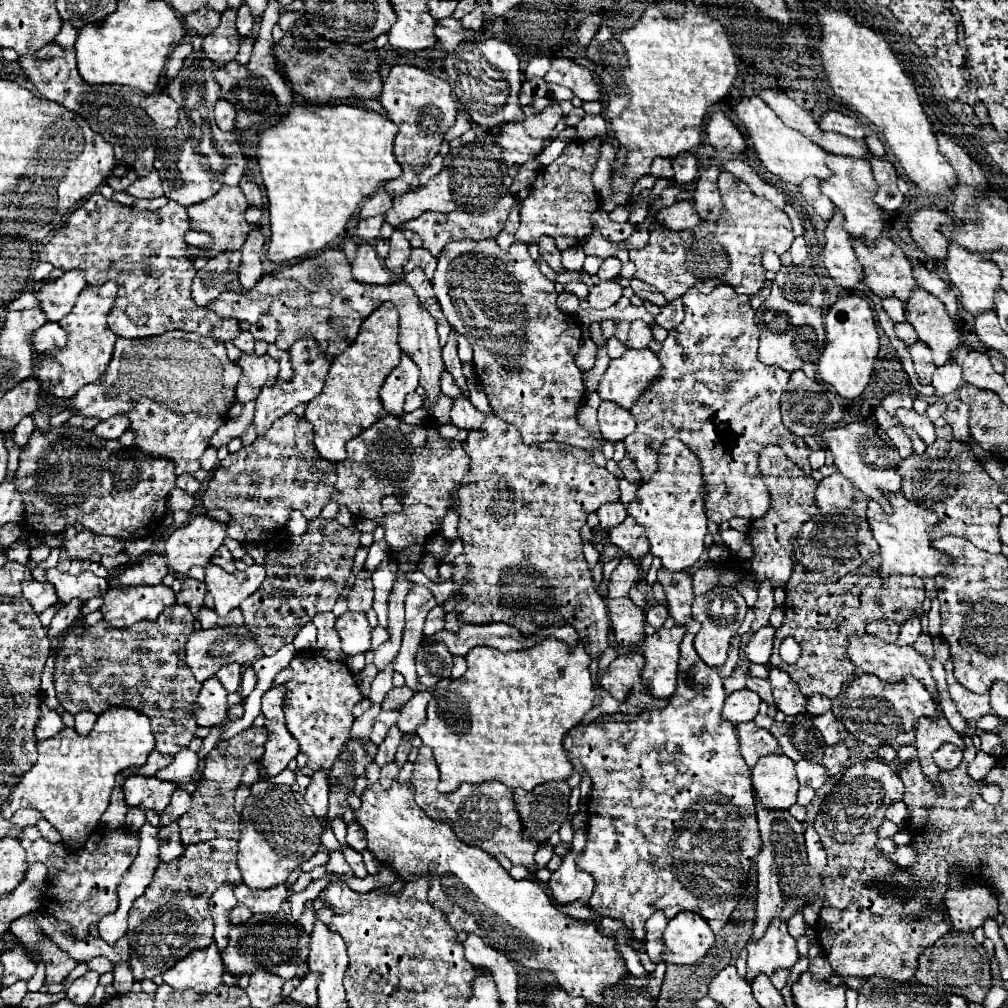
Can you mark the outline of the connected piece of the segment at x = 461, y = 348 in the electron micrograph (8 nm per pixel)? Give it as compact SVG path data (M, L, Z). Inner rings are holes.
M458 336L457 348L461 362L471 362L473 360L473 350L471 350L471 344L469 344L469 340L465 336Z

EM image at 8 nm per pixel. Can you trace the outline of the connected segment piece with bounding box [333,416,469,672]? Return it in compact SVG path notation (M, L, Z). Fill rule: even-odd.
M383 416L379 418L379 422L375 422L375 426L369 426L367 430L363 430L363 434L351 438L351 442L347 442L345 446L347 458L335 464L337 482L333 500L347 506L347 510L355 518L379 518L379 524L385 528L385 540L389 542L389 556L399 564L399 574L389 596L389 640L381 644L373 656L373 664L379 672L387 668L401 646L401 634L405 626L403 602L411 588L407 572L419 566L425 550L421 546L425 546L429 538L439 532L451 504L451 492L457 490L463 476L469 474L469 458L463 452L461 444L457 444L453 450L447 450L445 444L447 440L437 434L433 420L425 420L421 426L407 426L401 418ZM401 490L407 492L405 498L401 498L403 512L383 514L383 496L395 496Z

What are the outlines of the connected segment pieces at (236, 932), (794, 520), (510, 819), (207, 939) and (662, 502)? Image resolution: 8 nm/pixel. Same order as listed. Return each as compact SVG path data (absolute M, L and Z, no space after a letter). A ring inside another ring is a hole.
M253 914L249 922L241 926L231 926L229 932L229 946L221 952L225 968L235 974L243 976L245 972L253 972L257 968L269 970L273 974L279 974L283 980L291 980L293 976L303 978L307 970L307 954L309 954L311 938L305 934L305 930L299 924L293 924L293 920L283 914Z
M765 446L759 458L759 470L765 486L771 494L771 506L763 518L757 518L749 526L749 542L753 548L753 558L747 560L744 567L744 560L736 561L730 558L726 563L719 564L719 586L731 586L739 590L747 606L753 608L757 601L757 586L765 578L773 586L785 586L785 582L791 576L793 570L793 536L801 530L801 526L817 512L815 506L815 488L819 486L811 476L805 476L803 470L799 470L779 446Z
M427 746L419 748L419 756L413 762L413 766L415 768L411 784L415 786L415 802L425 810L429 818L437 822L447 822L457 832L459 840L463 840L469 846L477 846L491 856L505 854L513 864L523 864L523 866L535 864L533 856L541 844L537 844L535 838L527 838L527 834L523 834L519 812L515 810L513 788L489 780L481 784L463 784L459 790L451 794L441 794L437 792L439 770L433 760L433 752Z
M209 840L191 844L185 854L173 862L159 864L147 892L135 900L129 912L127 938L131 942L131 970L137 982L167 972L189 952L205 948L213 942L213 918L209 898L223 882L241 884L241 874L235 862L235 840Z
M677 438L661 444L659 466L647 482L639 482L635 498L627 504L627 516L647 530L651 554L661 558L663 568L681 572L691 568L703 554L703 538L707 534L705 516L705 484L699 458Z

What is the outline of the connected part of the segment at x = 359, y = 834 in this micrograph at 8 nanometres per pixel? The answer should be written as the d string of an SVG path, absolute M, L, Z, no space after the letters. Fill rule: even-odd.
M357 820L347 824L347 844L353 846L357 852L363 852L367 848L367 840L365 840L365 830L361 828L361 824Z

